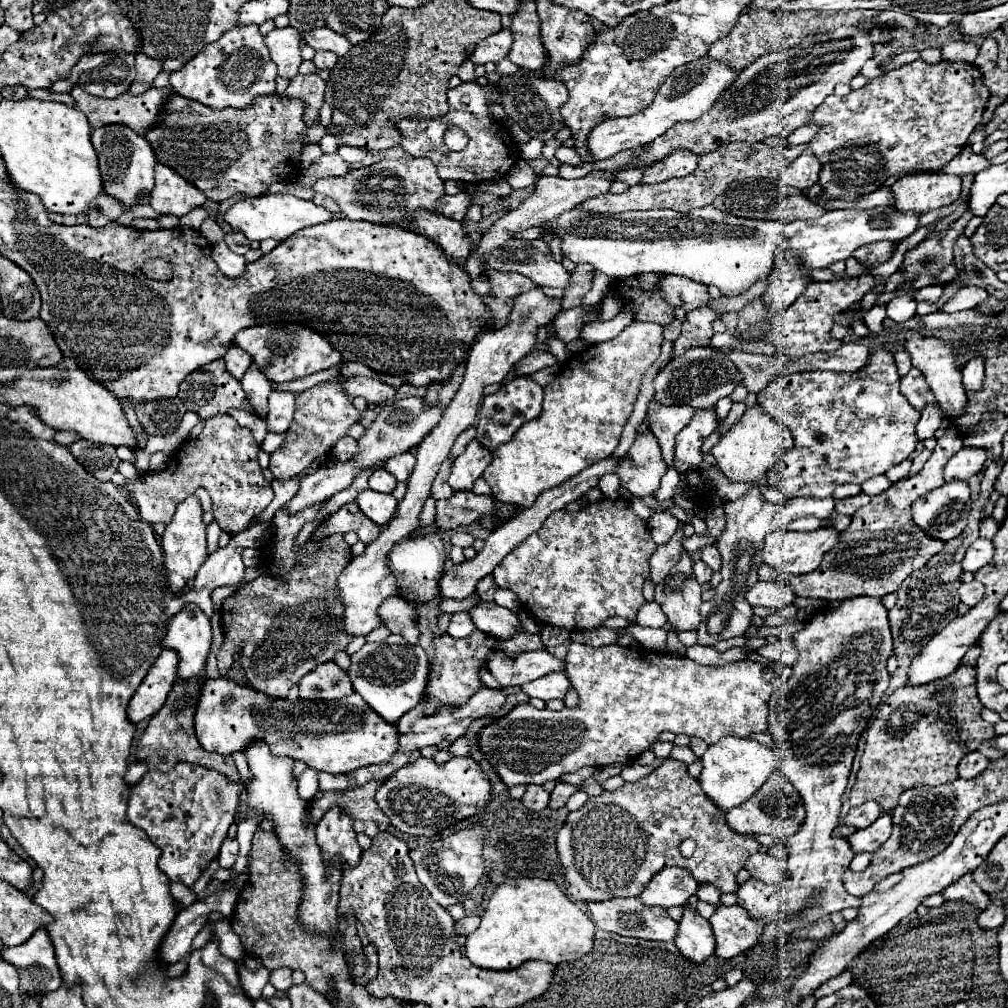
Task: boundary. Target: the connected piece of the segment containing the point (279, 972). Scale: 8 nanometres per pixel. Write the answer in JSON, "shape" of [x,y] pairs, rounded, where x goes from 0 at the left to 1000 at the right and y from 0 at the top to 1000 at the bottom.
{"shape":[[[279,959],[279,961],[271,961],[269,963],[269,969],[267,969],[267,975],[275,981],[275,983],[287,983],[291,979],[291,973],[289,973],[289,965],[285,959]]]}

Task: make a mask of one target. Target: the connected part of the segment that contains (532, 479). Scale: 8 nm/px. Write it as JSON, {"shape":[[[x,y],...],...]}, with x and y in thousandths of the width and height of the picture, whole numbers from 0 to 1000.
{"shape":[[[628,318],[610,336],[584,344],[582,358],[564,356],[557,370],[541,382],[539,410],[517,422],[505,439],[489,447],[489,459],[479,469],[489,493],[523,505],[539,487],[561,479],[590,457],[606,453],[626,414],[636,374],[654,354],[656,338],[656,322]]]}

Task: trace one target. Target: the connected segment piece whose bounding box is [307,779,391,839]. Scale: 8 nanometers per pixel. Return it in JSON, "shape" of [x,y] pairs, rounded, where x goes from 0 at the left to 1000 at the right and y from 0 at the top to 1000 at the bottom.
{"shape":[[[366,775],[358,781],[342,783],[338,787],[320,787],[314,785],[313,791],[307,797],[307,811],[305,814],[309,818],[314,818],[320,813],[320,807],[324,807],[330,801],[336,801],[350,813],[350,824],[352,826],[362,826],[364,830],[372,830],[378,824],[384,824],[386,811],[376,803],[372,795],[374,783],[382,777],[380,775]]]}

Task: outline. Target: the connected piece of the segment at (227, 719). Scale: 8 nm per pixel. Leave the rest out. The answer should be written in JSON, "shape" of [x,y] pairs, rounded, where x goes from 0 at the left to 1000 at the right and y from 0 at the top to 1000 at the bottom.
{"shape":[[[207,674],[201,680],[197,699],[195,699],[195,711],[193,711],[193,727],[199,739],[205,745],[213,745],[219,749],[231,749],[235,745],[243,745],[249,737],[253,735],[263,735],[269,743],[271,751],[289,751],[293,755],[305,757],[305,761],[313,765],[322,765],[322,767],[346,767],[370,757],[382,757],[388,753],[388,749],[394,745],[394,723],[392,719],[386,719],[382,713],[378,713],[362,695],[350,688],[340,693],[330,693],[330,695],[287,695],[277,693],[277,691],[267,691],[265,688],[247,684],[243,680],[237,680],[227,674]]]}

